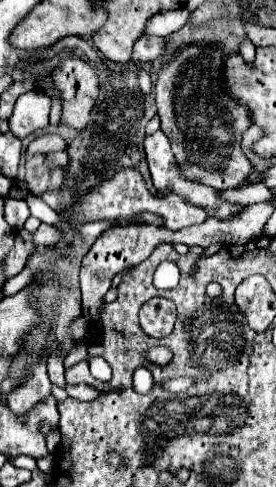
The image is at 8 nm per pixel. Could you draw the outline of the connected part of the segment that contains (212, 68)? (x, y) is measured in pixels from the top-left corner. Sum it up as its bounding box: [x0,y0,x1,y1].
[154,43,256,191]

